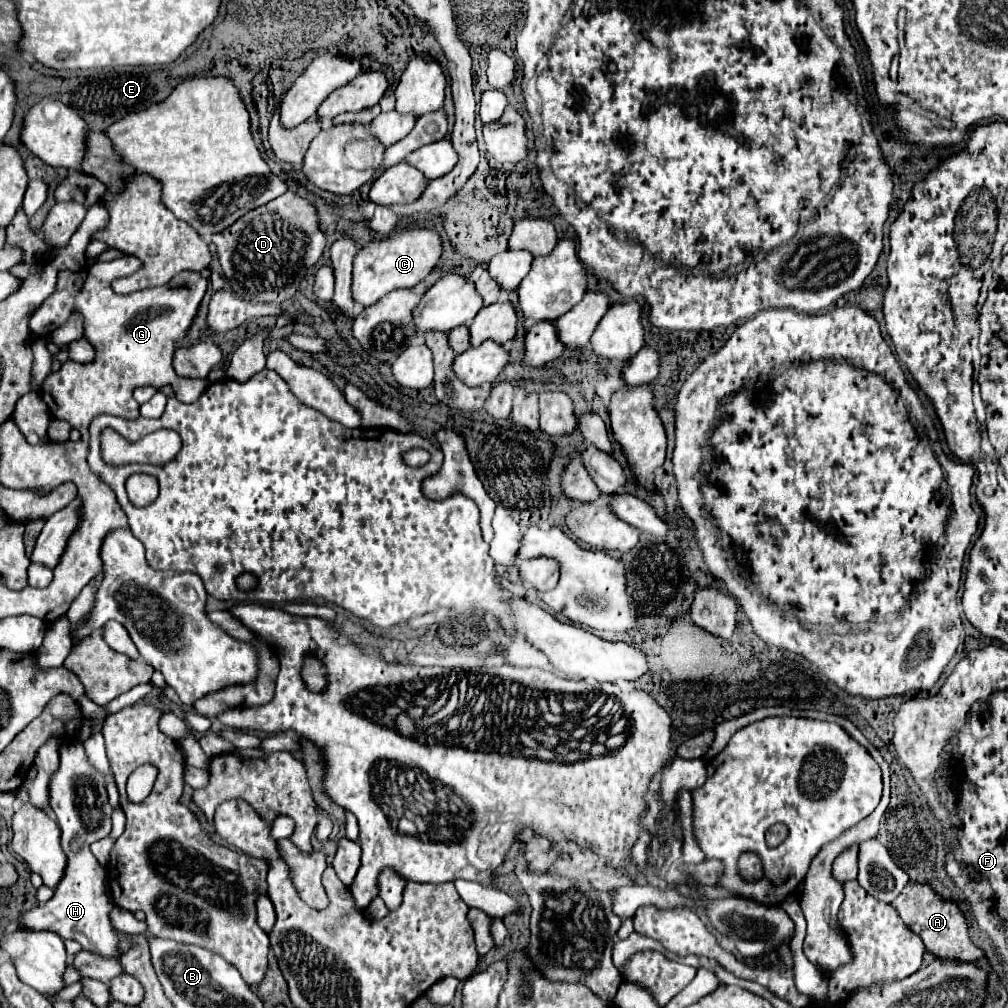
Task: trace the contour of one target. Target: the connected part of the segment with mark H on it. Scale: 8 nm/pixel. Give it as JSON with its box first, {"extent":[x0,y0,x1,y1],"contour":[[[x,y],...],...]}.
{"extent":[19,740,119,958],"contour":[[[79,740],[65,742],[61,746],[59,768],[49,780],[49,806],[61,828],[61,848],[67,856],[67,868],[65,876],[55,888],[53,898],[25,912],[19,920],[19,926],[33,932],[55,932],[65,940],[79,942],[89,952],[119,958],[119,954],[113,950],[117,944],[117,934],[113,934],[109,920],[109,912],[115,906],[107,882],[109,876],[89,850],[91,842],[109,836],[113,806],[107,798],[105,776],[91,766],[85,746]]]}

